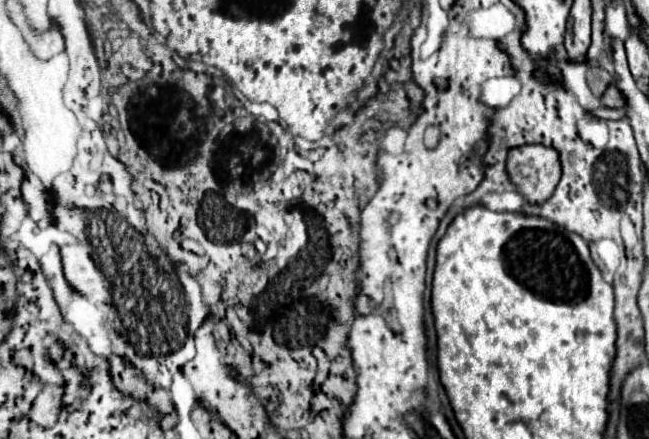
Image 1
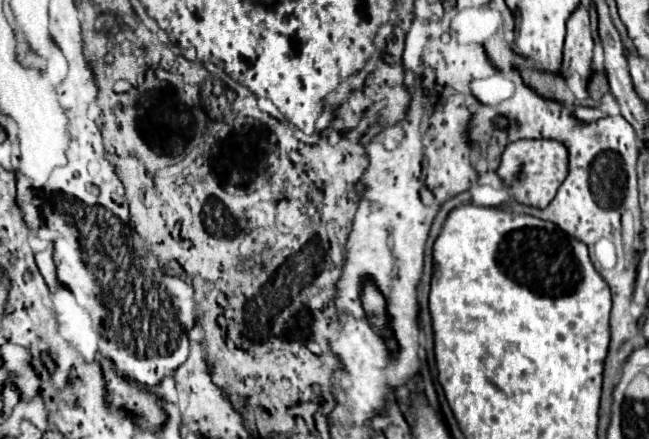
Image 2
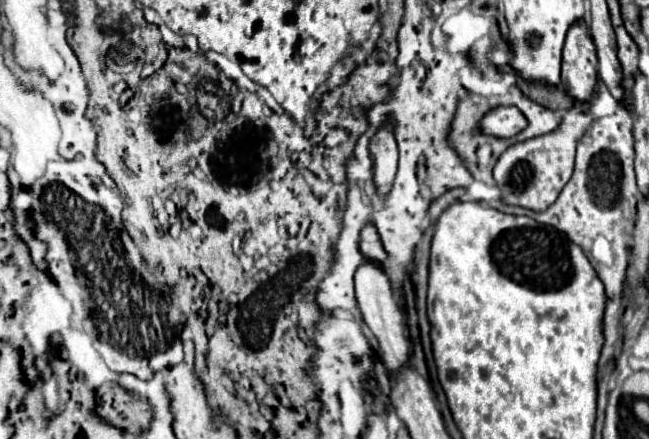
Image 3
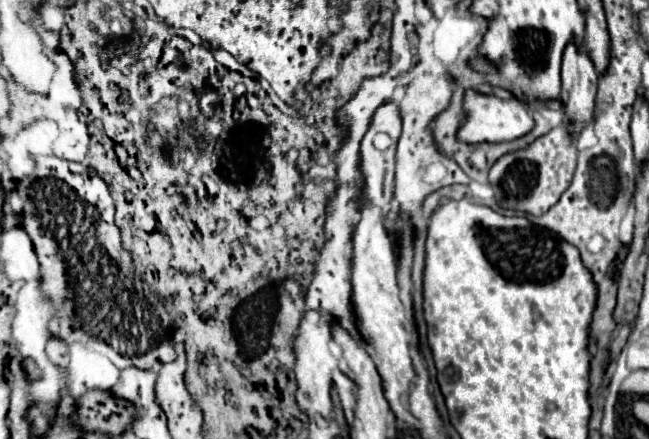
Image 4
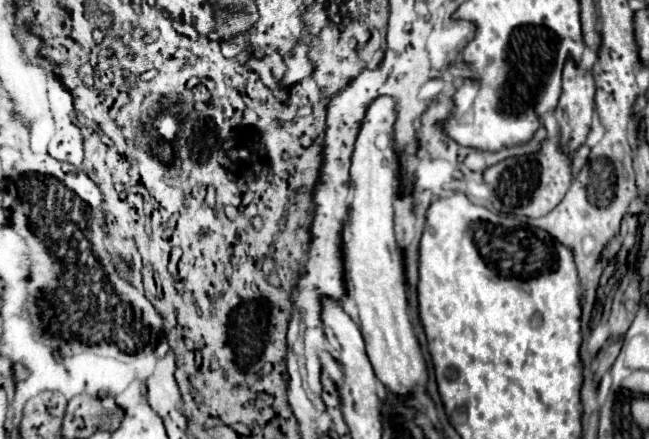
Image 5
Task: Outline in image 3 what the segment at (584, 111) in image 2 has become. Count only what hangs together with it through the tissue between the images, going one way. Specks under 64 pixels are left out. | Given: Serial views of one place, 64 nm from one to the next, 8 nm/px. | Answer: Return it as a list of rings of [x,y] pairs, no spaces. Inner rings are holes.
[[[570,108],[562,124],[544,136],[518,142],[510,146],[500,160],[494,166],[494,182],[500,188],[502,196],[500,200],[510,206],[522,206],[534,212],[544,212],[548,206],[552,206],[562,192],[562,188],[568,184],[574,172],[574,156],[576,156],[576,144],[582,138],[584,130],[590,126],[594,116],[590,112],[582,112],[580,108]]]

